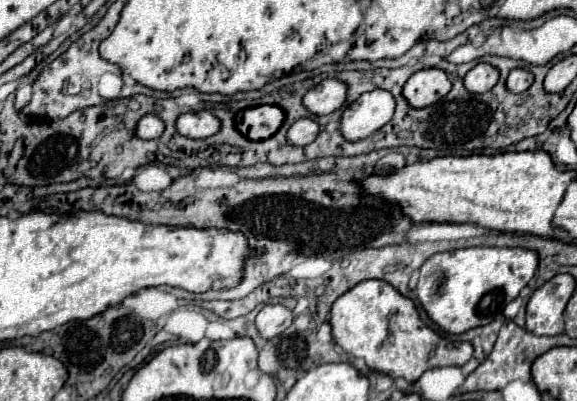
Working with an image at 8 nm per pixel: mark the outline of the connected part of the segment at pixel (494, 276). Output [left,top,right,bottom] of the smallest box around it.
[416,247,538,335]

